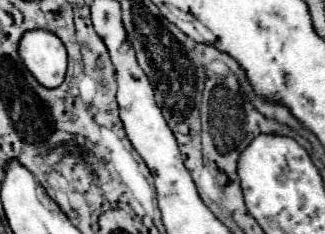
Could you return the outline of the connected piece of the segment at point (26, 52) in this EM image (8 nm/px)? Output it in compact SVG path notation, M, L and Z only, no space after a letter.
M47 30L27 32L19 44L19 56L41 86L61 86L67 72L67 50L55 34Z

